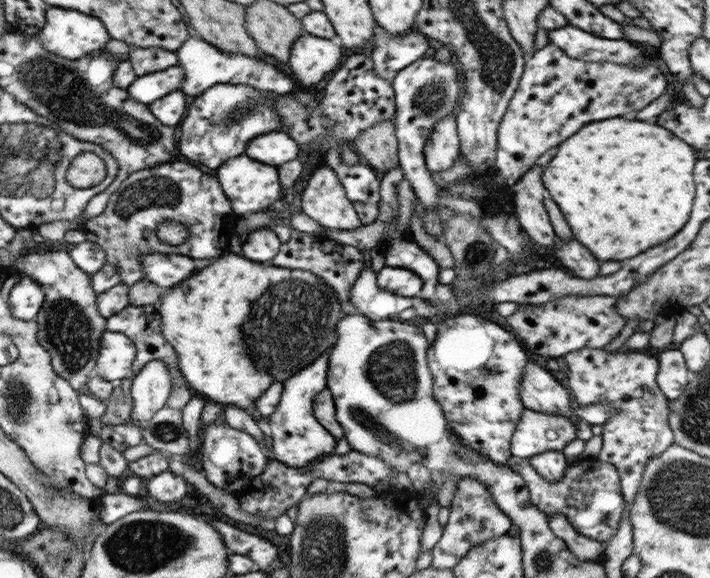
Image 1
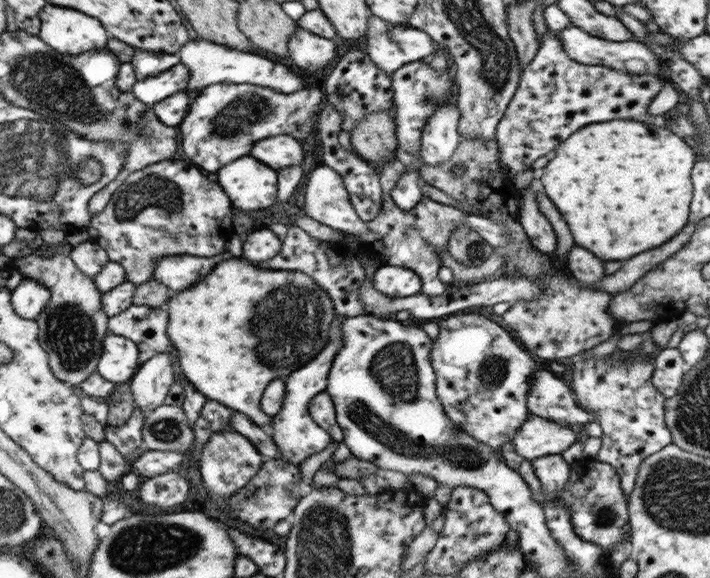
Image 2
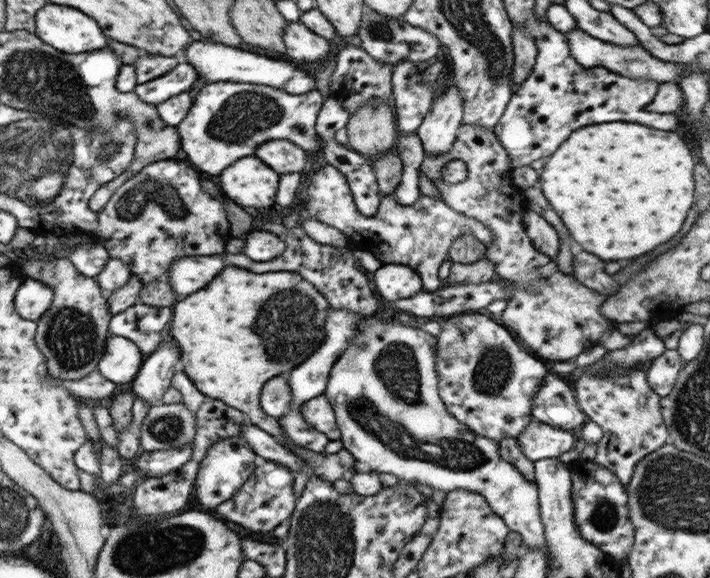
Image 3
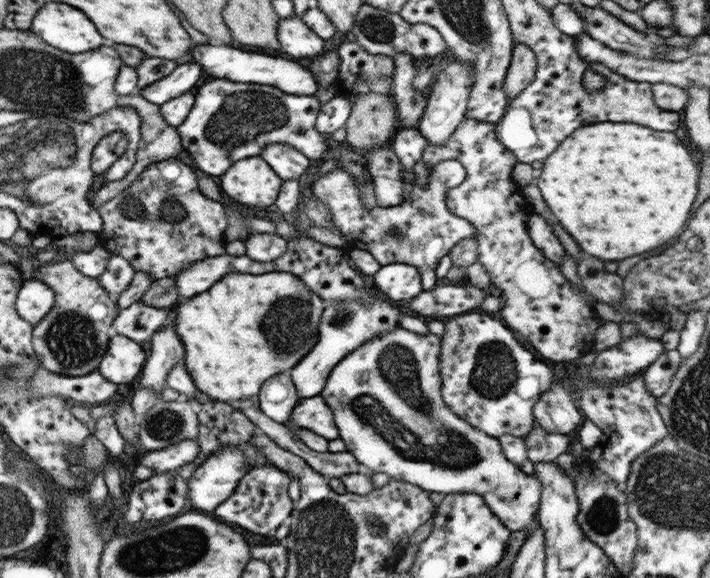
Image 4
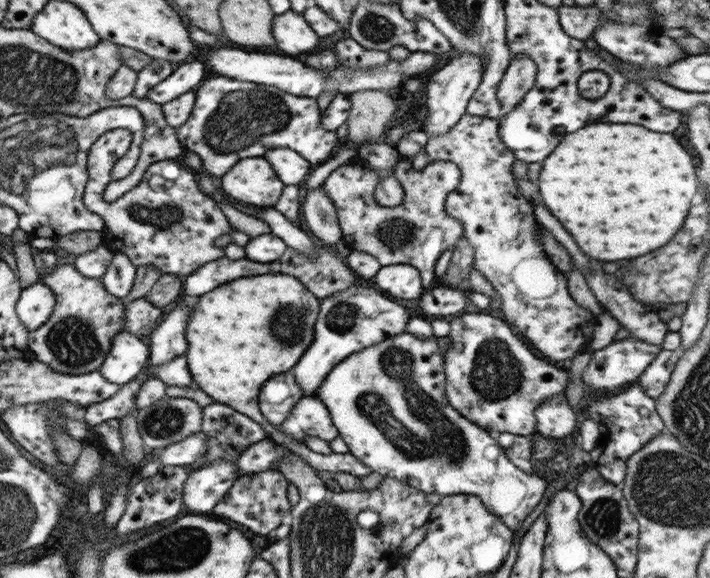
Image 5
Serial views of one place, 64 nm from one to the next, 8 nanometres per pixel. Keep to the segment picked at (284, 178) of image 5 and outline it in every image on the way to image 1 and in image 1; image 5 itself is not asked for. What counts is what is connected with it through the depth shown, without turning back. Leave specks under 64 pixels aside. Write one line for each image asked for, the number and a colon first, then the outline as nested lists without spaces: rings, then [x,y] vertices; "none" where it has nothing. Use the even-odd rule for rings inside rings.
1: [[[281,130],[279,132],[267,132],[267,134],[253,138],[247,144],[243,156],[249,156],[257,162],[263,162],[263,164],[277,168],[277,166],[297,158],[297,142]]]
2: [[[281,134],[281,136],[269,136],[255,142],[249,156],[267,164],[273,170],[281,170],[287,166],[301,164],[303,150],[295,138],[291,138],[289,134]]]
3: [[[267,140],[261,144],[255,154],[259,160],[263,160],[269,168],[273,168],[279,176],[301,172],[305,164],[305,150],[295,146],[289,140]]]
4: [[[281,142],[265,146],[259,158],[263,158],[281,180],[299,180],[299,176],[305,172],[309,164],[309,158],[305,158],[299,150]]]

